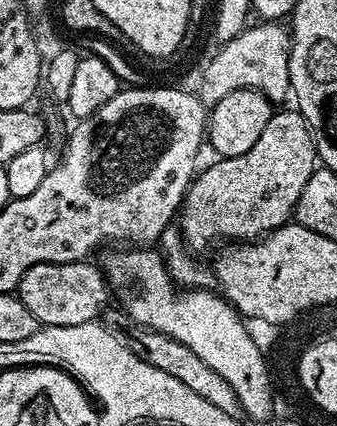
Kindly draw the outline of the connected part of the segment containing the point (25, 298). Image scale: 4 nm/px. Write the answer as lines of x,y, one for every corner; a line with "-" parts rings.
78,262
76,264
36,264
23,274
17,287
16,296
35,314
38,325
44,326
79,326
83,322
94,322
105,308
105,303
111,300
111,289
106,281
105,273
93,262

